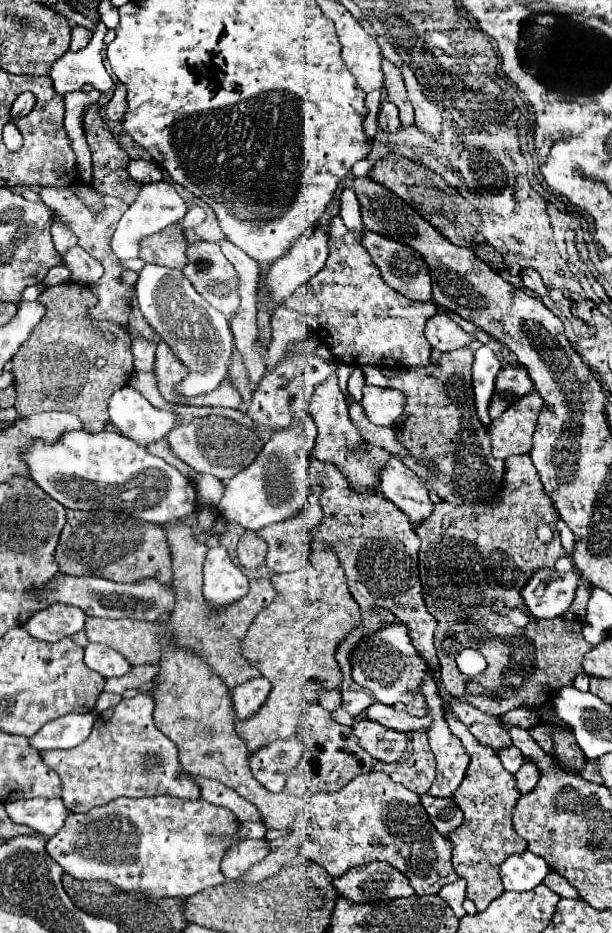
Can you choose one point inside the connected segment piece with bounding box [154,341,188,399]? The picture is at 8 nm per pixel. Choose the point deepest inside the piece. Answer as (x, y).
(167, 369)

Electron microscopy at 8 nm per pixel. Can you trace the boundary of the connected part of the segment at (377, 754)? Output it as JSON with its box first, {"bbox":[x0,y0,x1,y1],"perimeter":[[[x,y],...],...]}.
{"bbox":[352,719,410,763],"perimeter":[[[358,719],[352,729],[360,745],[382,763],[400,763],[410,753],[410,739],[402,731],[384,729],[384,725],[376,725],[376,721],[368,719]]]}

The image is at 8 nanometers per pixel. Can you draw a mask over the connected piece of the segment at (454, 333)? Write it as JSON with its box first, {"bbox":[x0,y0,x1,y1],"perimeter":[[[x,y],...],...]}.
{"bbox":[426,313,476,353],"perimeter":[[[436,313],[426,321],[426,339],[438,353],[450,353],[462,347],[468,347],[476,341],[476,337],[468,331],[464,331],[456,321],[452,321],[448,315]]]}

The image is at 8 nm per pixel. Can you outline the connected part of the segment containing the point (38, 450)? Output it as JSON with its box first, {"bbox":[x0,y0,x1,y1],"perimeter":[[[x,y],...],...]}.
{"bbox":[22,431,196,525],"perimeter":[[[68,431],[54,443],[32,441],[22,453],[30,479],[66,509],[122,511],[136,519],[164,525],[196,509],[196,491],[190,479],[164,459],[146,453],[136,441],[110,431]]]}

